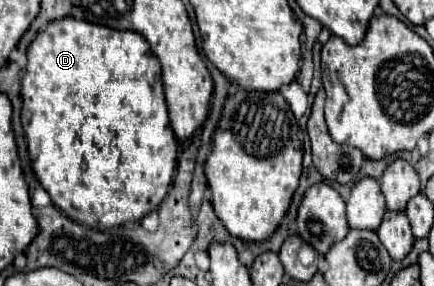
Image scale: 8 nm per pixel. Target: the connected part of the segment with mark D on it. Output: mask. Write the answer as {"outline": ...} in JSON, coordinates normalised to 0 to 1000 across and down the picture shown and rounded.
{"outline":[[[145,63],[118,77],[99,112],[85,119],[85,133],[71,147],[62,175],[62,231],[58,231],[58,266],[53,266],[53,308],[48,308],[48,343],[53,343],[53,385],[48,385],[48,434],[62,476],[62,517],[67,545],[76,559],[76,594],[94,650],[113,671],[122,713],[141,727],[164,769],[182,783],[200,783],[210,797],[247,804],[265,790],[283,790],[288,776],[320,776],[329,755],[339,755],[348,734],[362,734],[371,699],[380,692],[403,587],[408,587],[408,490],[389,434],[385,406],[385,371],[380,371],[380,329],[376,329],[376,280],[371,280],[371,224],[362,196],[348,182],[339,140],[297,105],[256,105],[247,91],[228,84],[205,84],[200,70],[177,70],[177,63]]]}

